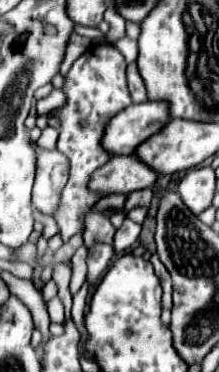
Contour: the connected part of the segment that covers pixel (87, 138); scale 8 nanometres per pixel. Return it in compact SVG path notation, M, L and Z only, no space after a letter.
M94 43L88 47L86 53L82 53L76 59L70 73L66 75L64 91L68 95L68 103L62 109L54 111L54 115L60 119L58 151L64 153L70 161L68 183L62 189L62 201L58 213L54 215L54 221L60 227L60 235L64 243L82 229L80 219L100 199L88 189L88 179L98 167L102 167L110 159L110 155L100 145L106 123L132 103L126 85L126 65L128 63L124 55L114 45Z

